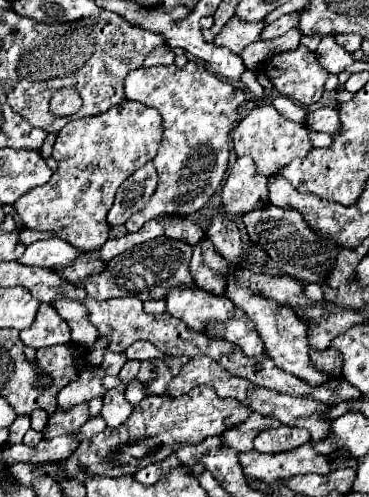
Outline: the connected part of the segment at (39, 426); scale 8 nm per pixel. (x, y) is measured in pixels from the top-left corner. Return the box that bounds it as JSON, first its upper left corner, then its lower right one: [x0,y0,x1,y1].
[31,409,49,431]

